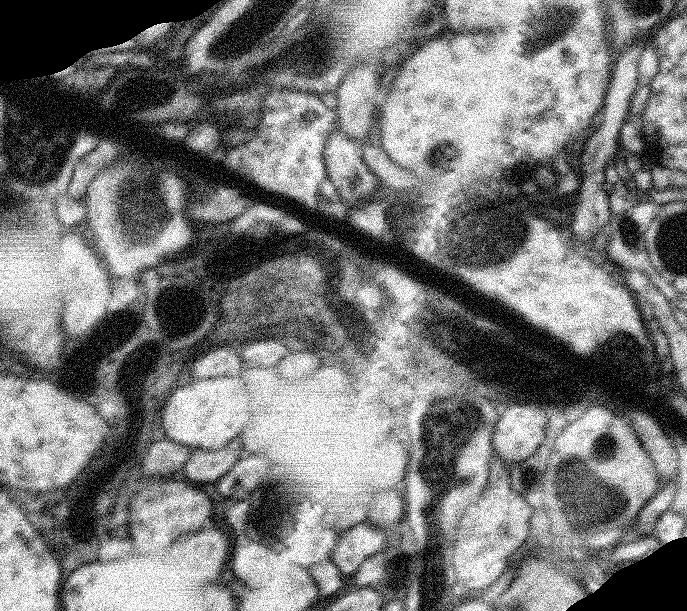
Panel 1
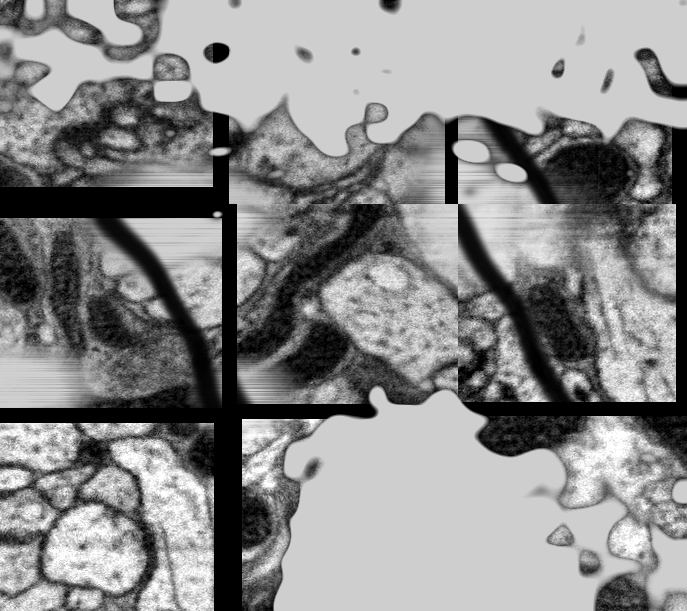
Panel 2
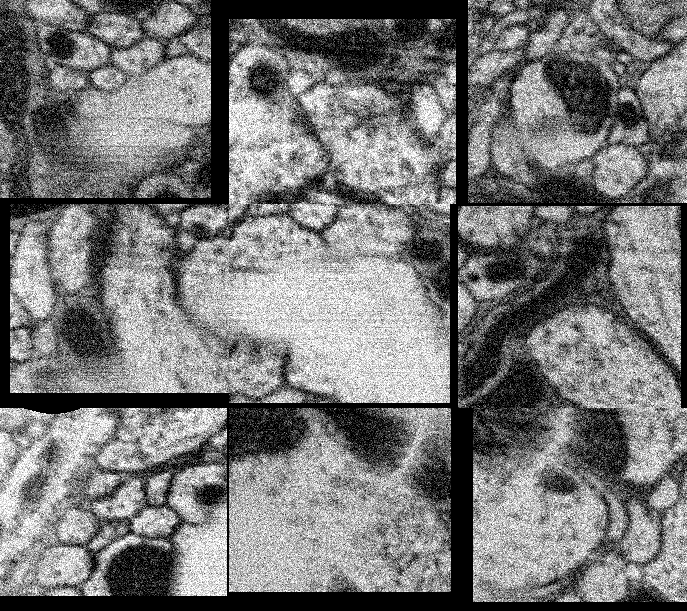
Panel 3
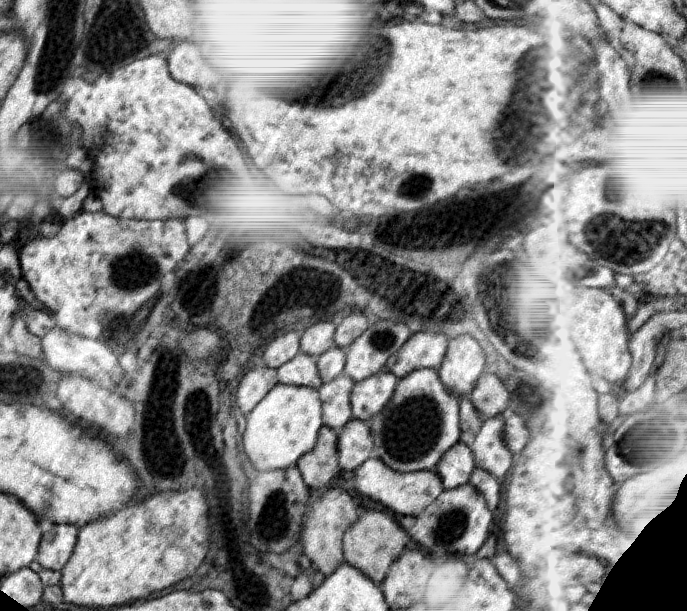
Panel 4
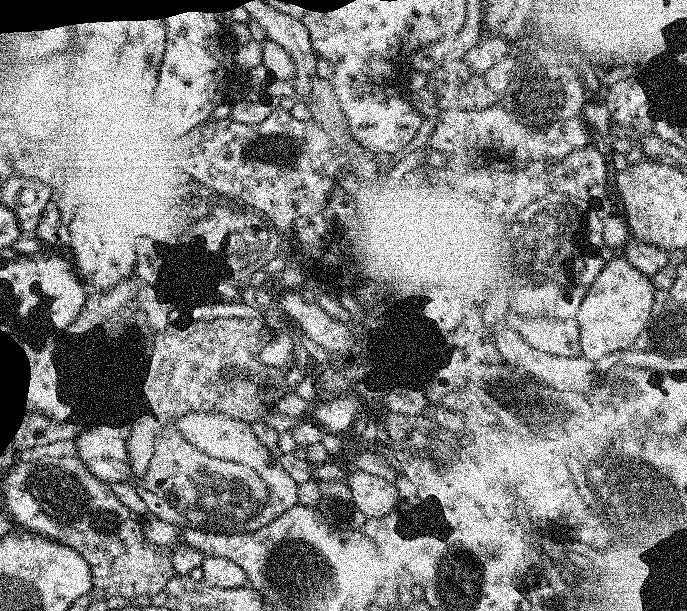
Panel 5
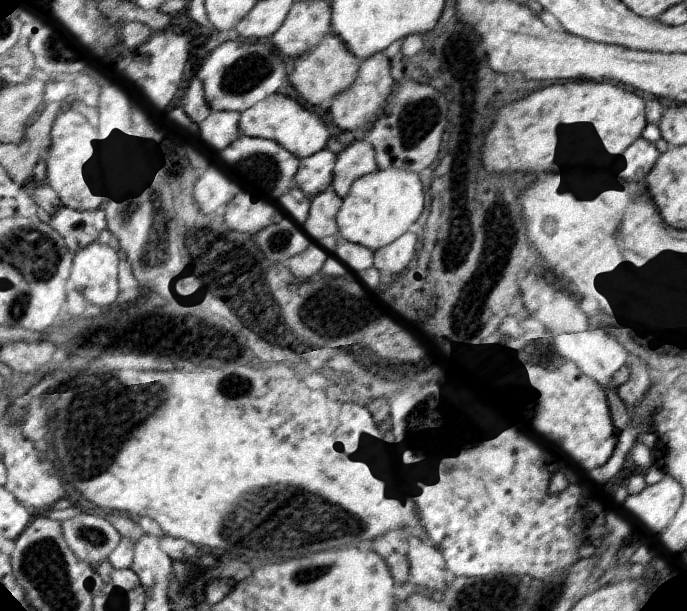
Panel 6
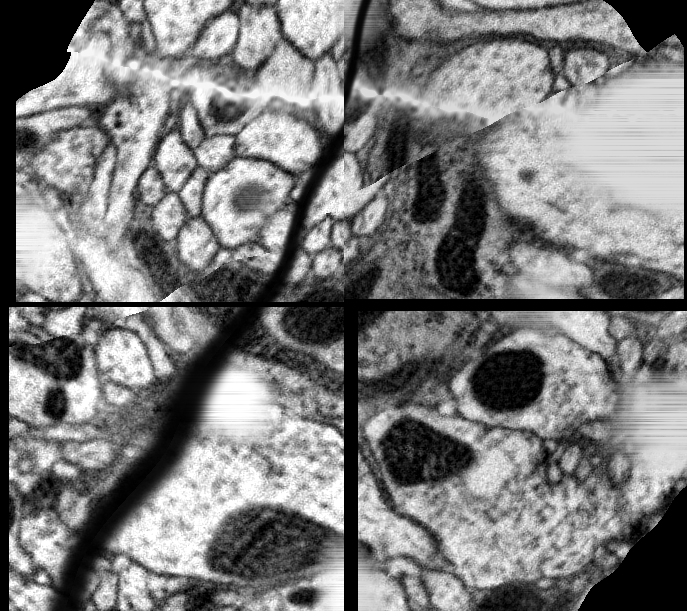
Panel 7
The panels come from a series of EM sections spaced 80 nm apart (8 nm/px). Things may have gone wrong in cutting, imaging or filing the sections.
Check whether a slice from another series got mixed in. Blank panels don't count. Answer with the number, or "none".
5

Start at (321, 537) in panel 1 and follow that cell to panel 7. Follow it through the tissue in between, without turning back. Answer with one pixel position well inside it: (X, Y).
(213, 153)

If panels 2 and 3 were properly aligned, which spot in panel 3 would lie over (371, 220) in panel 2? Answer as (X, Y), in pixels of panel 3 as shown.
(580, 268)

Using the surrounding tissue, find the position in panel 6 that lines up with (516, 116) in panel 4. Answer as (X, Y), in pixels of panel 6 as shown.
(118, 419)

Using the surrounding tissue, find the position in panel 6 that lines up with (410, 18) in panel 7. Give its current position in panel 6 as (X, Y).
(513, 44)

